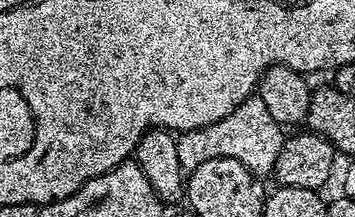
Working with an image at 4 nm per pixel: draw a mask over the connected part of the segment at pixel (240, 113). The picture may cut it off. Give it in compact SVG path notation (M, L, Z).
M260 98L244 99L229 115L222 117L222 121L214 121L214 125L206 125L202 129L183 132L176 141L178 165L181 172L187 173L214 157L230 157L234 161L242 161L242 165L246 165L252 175L268 177L272 175L274 161L278 161L278 153L282 153L285 138L285 128L274 121L274 117L270 117L270 112Z

